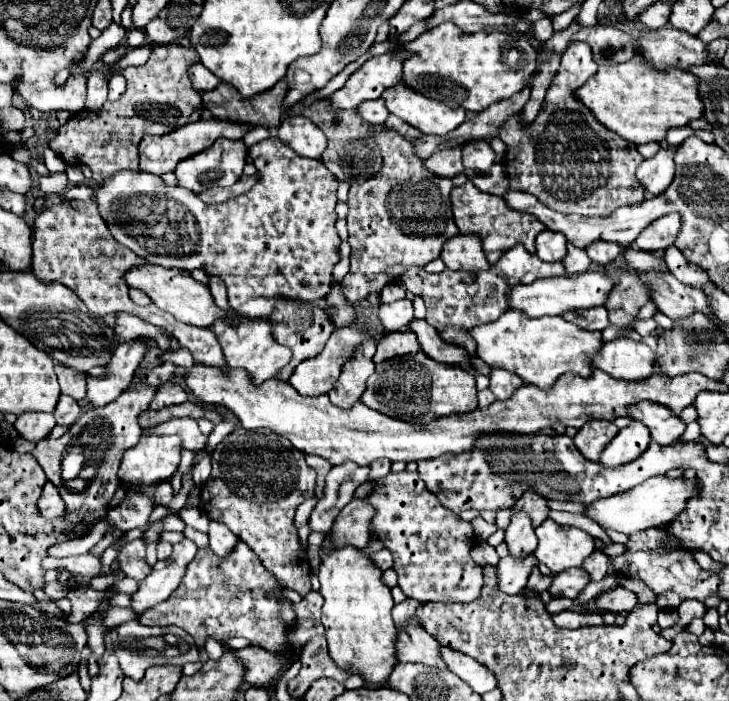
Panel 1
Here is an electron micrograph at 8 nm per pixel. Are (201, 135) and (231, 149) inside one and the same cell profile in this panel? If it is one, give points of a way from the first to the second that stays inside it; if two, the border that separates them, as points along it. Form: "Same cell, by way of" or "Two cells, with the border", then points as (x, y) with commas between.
Two cells, with the border (175, 173), (176, 166), (182, 160), (190, 159), (200, 152), (205, 152), (218, 138), (242, 139)

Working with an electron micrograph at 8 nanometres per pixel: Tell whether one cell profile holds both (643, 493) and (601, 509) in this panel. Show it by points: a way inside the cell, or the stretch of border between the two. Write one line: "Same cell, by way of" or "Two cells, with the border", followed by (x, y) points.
Same cell, by way of (622, 505)

